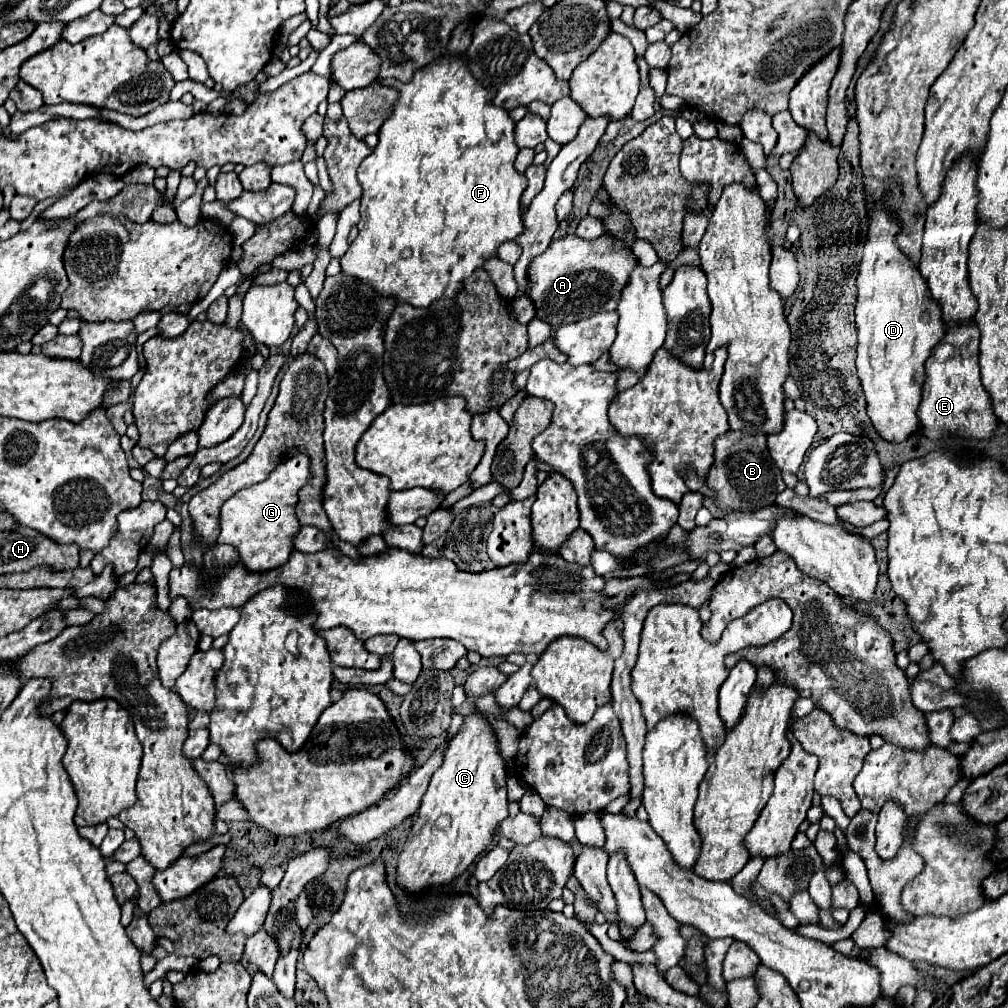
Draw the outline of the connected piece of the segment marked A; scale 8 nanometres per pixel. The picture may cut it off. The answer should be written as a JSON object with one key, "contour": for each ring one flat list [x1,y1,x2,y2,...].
{"contour":[[565,236,551,242,551,246,529,266,529,298,535,302,537,318,557,328,561,322,577,322,597,312,613,312,637,264,631,248,615,236,601,236,591,242,577,236]]}

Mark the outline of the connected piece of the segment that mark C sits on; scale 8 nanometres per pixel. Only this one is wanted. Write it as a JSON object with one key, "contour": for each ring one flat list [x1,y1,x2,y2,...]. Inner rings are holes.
{"contour":[[473,712,463,718,463,726,451,738,443,754,443,764,433,774,429,788,417,810,417,822,411,828,411,834,399,854,397,864,397,882,409,892,421,892,433,884,447,884,485,850,491,842,491,836,497,824,507,818,507,788,505,788,505,758,497,742,493,724,483,716,483,712]]}

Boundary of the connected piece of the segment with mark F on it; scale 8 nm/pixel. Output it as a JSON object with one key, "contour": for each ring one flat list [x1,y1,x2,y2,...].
{"contour":[[461,56,439,58,437,62,431,62,425,68,417,70,415,76,411,78,411,82,407,82,407,84,397,82,395,88,399,90,399,100,395,104,395,110,385,120,385,124,379,128,379,134,377,134,379,136,379,144,361,162,361,166,357,170,359,184,363,188,361,220,357,224,359,236,351,242,349,250,341,256,341,268,343,268,343,274,353,276,353,278,369,284,379,296,393,298,395,302,413,304,417,308,427,308,437,298,457,296,457,292,461,292,461,284,465,284,465,278,473,276,473,272,477,268,483,268,483,264,489,258,497,258,497,248,503,242,515,240,523,232,523,218,521,218,521,204,519,204,519,200,521,200,521,192,525,190,525,176,519,174,513,168,515,156,519,152,519,148,515,146,515,140,513,140,513,126,515,126,515,122,507,116,505,108,493,106,489,102,493,98,493,90,487,90,485,86,481,86,471,76,471,72,469,72,469,68,467,68,467,64,465,64,465,60]]}

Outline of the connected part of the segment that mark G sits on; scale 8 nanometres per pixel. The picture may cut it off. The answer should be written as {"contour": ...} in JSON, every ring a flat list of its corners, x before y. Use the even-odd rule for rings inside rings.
{"contour":[[297,454,279,464,267,480,233,494,221,508,221,534,217,542,233,544,239,550,239,562,249,572,267,572,283,566,293,548,293,536,301,528,295,518,297,492,311,482,311,460,305,454]]}

